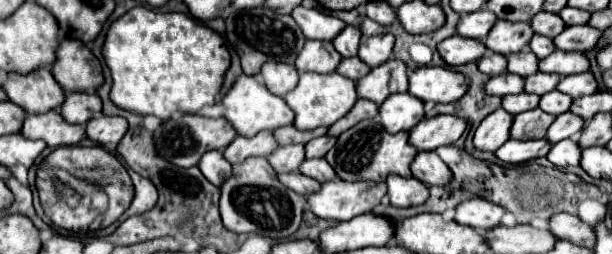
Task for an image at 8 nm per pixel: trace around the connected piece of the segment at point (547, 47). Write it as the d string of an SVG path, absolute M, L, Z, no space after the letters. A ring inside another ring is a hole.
M534 35L532 41L530 41L530 49L534 51L534 55L536 55L538 59L544 59L544 57L548 57L550 53L556 51L556 45L554 45L552 39L548 39L548 37L544 37L544 35Z

